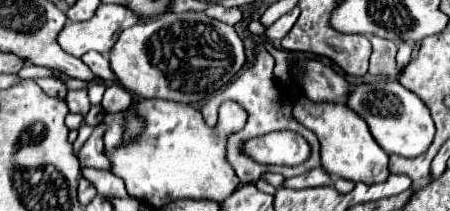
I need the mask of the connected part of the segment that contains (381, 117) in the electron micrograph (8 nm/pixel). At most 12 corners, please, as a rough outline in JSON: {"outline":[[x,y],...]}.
{"outline":[[358,84],[346,104],[388,154],[414,158],[434,122],[400,84]]}

